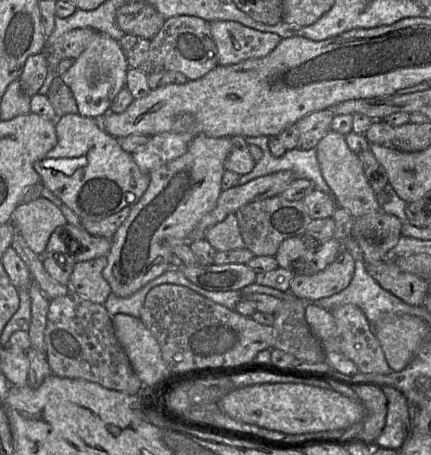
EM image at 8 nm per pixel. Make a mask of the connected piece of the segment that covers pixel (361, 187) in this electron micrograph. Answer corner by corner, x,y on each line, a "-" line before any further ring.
330,130
317,144
316,153
322,176
337,206
348,210
354,218
381,210
377,196
364,174
359,155
350,150
345,135

